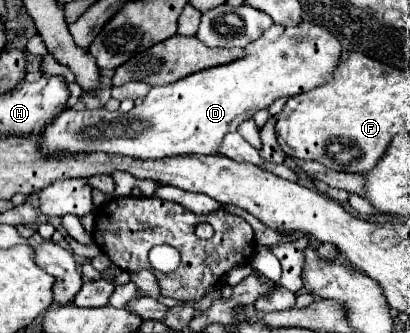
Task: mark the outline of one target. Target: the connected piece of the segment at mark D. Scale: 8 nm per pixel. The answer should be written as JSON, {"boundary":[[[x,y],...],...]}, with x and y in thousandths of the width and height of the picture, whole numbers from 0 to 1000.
{"boundary":[[[732,66],[727,78],[683,78],[683,72],[663,72],[629,120],[620,120],[615,132],[605,132],[595,144],[595,168],[585,180],[571,180],[566,192],[546,192],[546,198],[527,198],[527,204],[502,204],[488,216],[473,216],[468,228],[454,228],[424,252],[405,252],[405,258],[380,258],[366,270],[366,282],[351,294],[351,306],[332,312],[317,336],[263,336],[259,324],[239,324],[239,330],[180,330],[166,324],[156,336],[146,336],[146,348],[137,348],[137,360],[127,360],[127,372],[117,372],[112,396],[107,396],[107,450],[112,456],[273,456],[273,462],[298,462],[298,468],[322,468],[322,474],[400,474],[400,468],[424,468],[424,462],[532,462],[532,432],[537,420],[556,402],[556,396],[576,396],[580,378],[615,354],[629,330],[654,324],[668,300],[678,294],[707,294],[737,276],[751,276],[771,258],[785,258],[795,246],[810,240],[820,198],[829,192],[829,126],[820,120],[815,102],[805,102],[795,84],[771,78],[761,66]]]}

